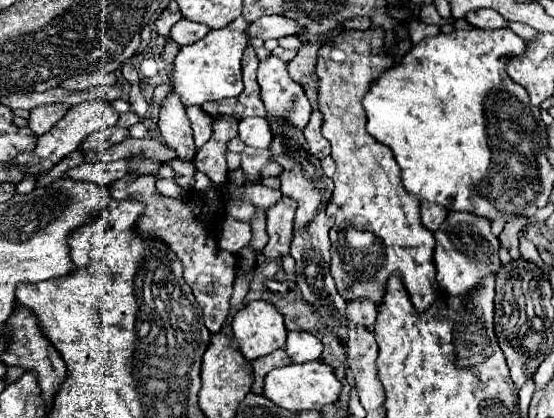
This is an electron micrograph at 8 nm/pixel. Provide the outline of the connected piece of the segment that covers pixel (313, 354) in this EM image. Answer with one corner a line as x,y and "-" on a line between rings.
288,332
286,340
286,352
292,360
292,364
304,364
310,360
318,360
322,356
322,342
312,332

